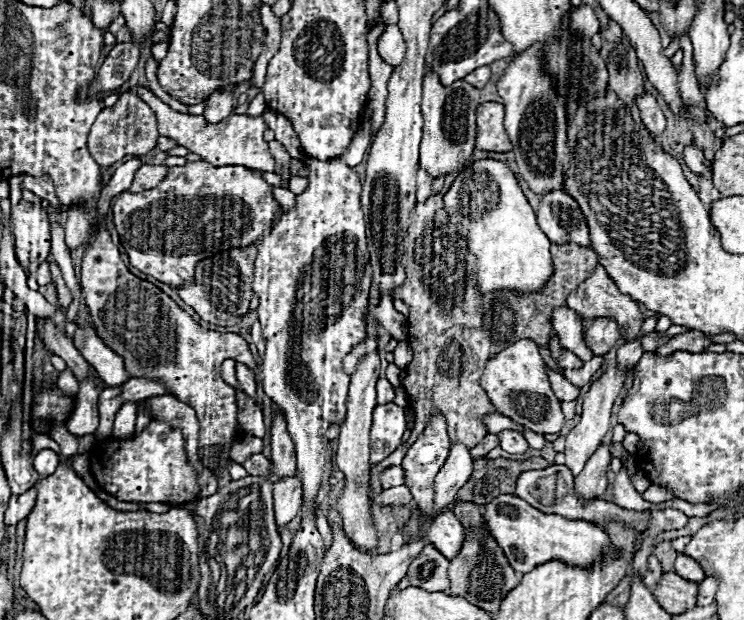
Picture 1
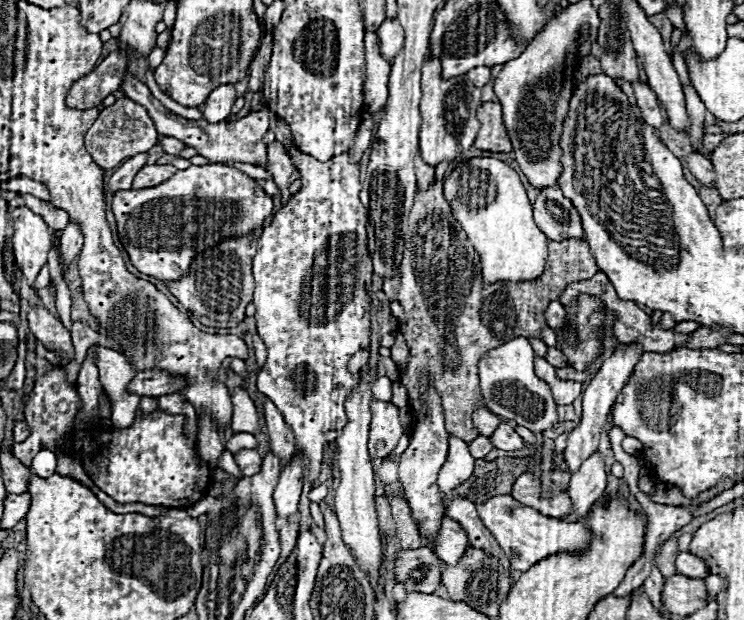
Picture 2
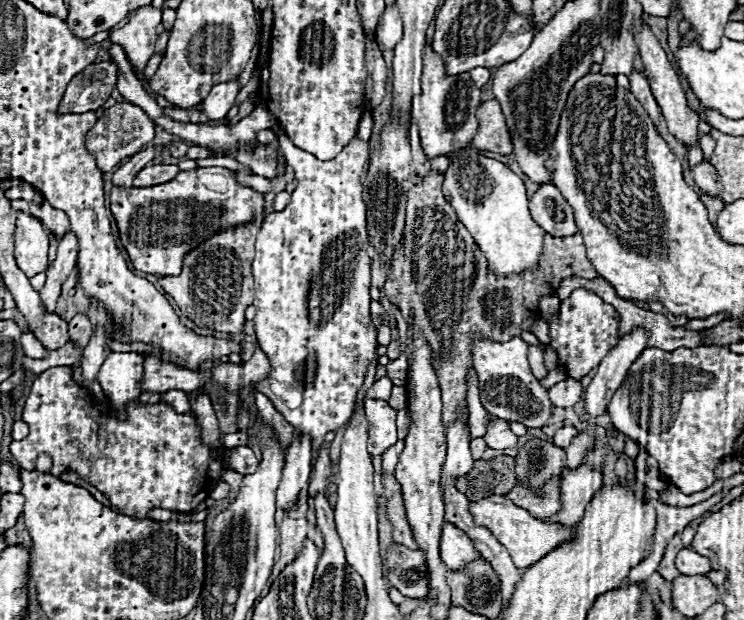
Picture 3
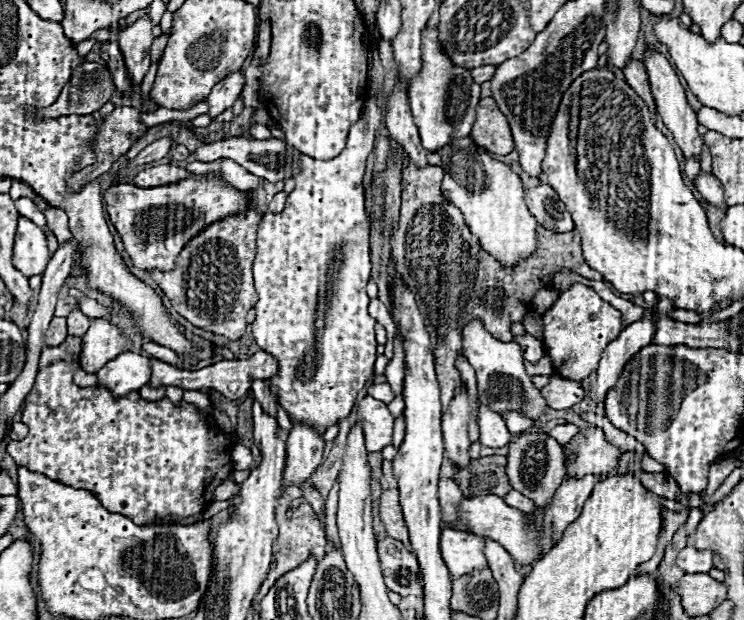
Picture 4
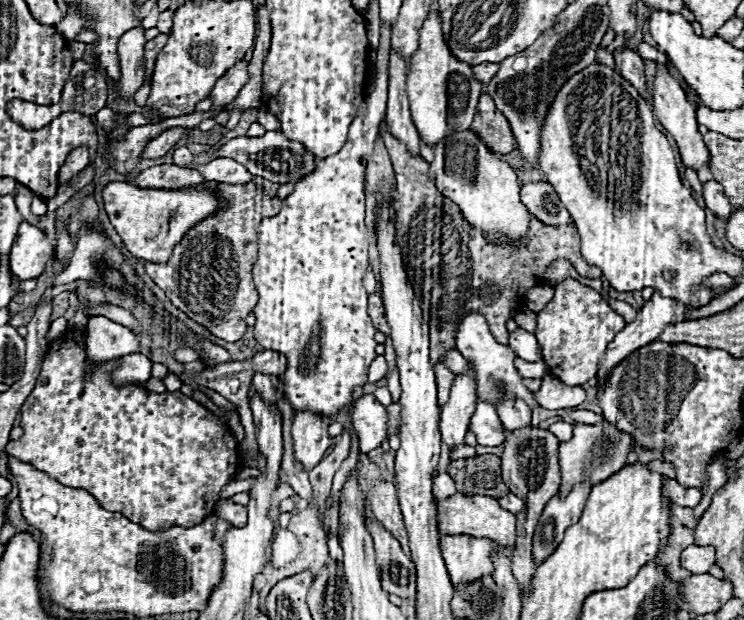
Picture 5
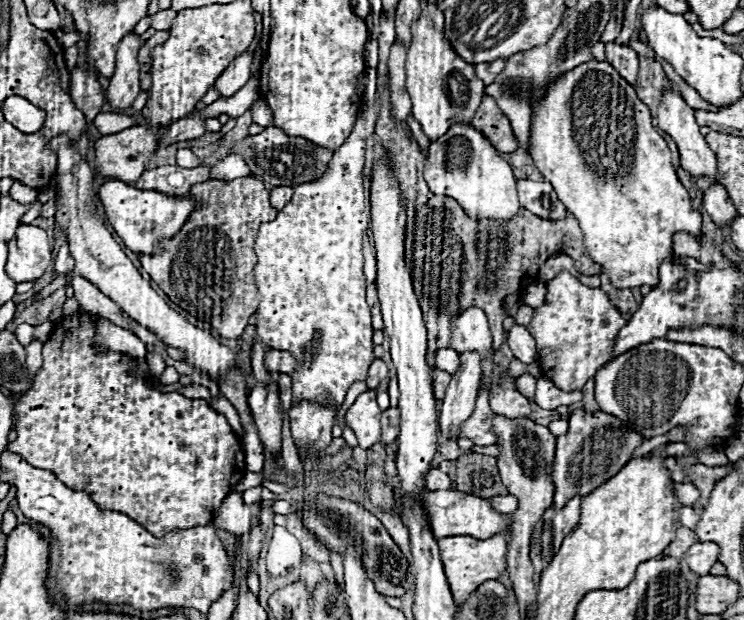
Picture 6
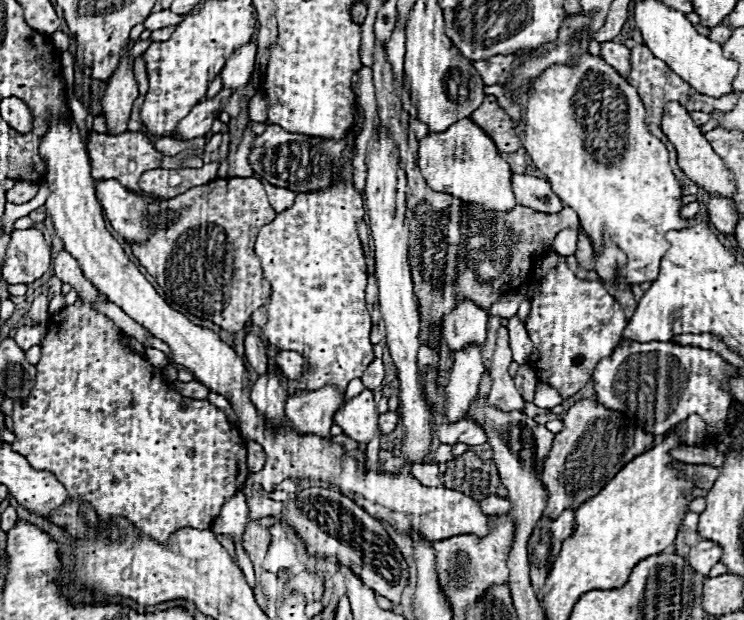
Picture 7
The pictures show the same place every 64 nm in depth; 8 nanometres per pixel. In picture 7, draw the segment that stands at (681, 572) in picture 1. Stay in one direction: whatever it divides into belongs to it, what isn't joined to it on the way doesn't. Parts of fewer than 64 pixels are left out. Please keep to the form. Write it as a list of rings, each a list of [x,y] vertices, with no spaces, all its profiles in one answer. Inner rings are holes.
[[[702,540],[702,542],[698,542],[696,546],[692,546],[692,550],[690,550],[690,554],[688,554],[690,566],[692,566],[696,572],[704,574],[704,576],[710,572],[710,568],[712,568],[714,564],[720,562],[720,558],[722,558],[722,548],[720,548],[720,544],[712,542],[712,540]]]

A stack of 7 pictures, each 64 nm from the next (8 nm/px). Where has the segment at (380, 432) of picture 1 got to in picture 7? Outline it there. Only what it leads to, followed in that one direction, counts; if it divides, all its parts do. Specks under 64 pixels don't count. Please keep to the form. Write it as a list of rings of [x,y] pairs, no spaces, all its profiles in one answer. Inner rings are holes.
[[[362,390],[358,396],[344,402],[334,412],[334,424],[340,426],[348,438],[368,444],[378,430],[378,412],[372,390]]]

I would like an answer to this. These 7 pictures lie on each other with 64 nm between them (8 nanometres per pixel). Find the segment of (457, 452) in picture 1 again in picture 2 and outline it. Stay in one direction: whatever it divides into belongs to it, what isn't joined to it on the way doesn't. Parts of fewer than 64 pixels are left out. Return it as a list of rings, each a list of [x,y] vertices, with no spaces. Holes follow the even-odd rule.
[[[450,436],[450,450],[448,458],[438,474],[438,488],[442,492],[442,498],[454,494],[454,490],[468,480],[474,468],[474,458],[468,452],[468,442],[464,442],[458,436]]]

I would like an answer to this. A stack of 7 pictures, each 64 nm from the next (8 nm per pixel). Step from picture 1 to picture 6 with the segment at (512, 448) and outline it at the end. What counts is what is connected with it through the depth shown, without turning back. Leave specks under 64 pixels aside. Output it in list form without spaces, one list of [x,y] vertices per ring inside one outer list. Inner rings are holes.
[[[480,388],[478,400],[476,400],[476,408],[472,412],[472,416],[462,422],[460,426],[460,434],[458,438],[470,438],[476,446],[488,446],[488,444],[496,444],[496,436],[492,436],[492,428],[488,428],[488,416],[492,414],[490,406],[488,406],[488,390]]]

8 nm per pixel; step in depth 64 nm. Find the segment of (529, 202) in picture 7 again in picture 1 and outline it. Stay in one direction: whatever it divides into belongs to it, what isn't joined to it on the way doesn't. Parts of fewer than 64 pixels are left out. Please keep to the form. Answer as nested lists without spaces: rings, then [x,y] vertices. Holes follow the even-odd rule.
[[[552,190],[542,194],[540,206],[536,210],[536,222],[540,230],[550,238],[550,242],[576,242],[590,248],[586,220],[576,200],[572,200],[572,196],[568,196],[564,190]]]

